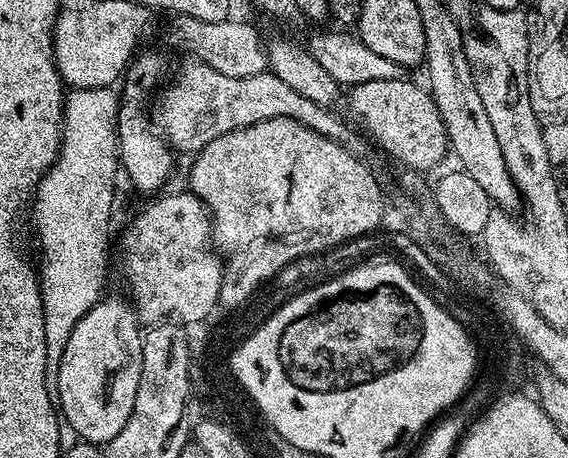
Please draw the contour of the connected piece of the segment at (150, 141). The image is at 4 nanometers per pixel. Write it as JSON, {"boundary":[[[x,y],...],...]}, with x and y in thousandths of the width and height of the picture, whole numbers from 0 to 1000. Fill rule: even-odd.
{"boundary":[[[250,120],[231,135],[220,166],[220,179],[229,179],[222,190],[222,212],[213,218],[204,262],[206,301],[211,314],[211,365],[218,382],[231,391],[250,417],[271,417],[294,406],[294,391],[306,373],[306,354],[301,323],[290,301],[275,284],[266,253],[257,234],[257,199],[243,181],[287,179],[285,162],[292,155],[292,138],[278,120]],[[257,234],[257,242],[255,242]],[[276,408],[283,408],[278,410]]]}

